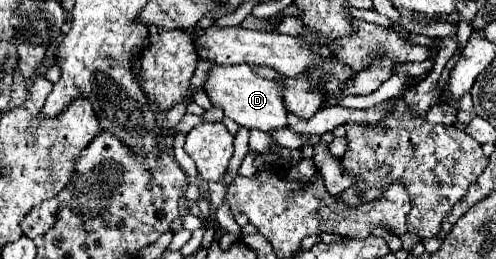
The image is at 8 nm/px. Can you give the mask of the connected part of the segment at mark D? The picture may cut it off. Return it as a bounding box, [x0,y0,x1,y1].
[203,65,289,131]

